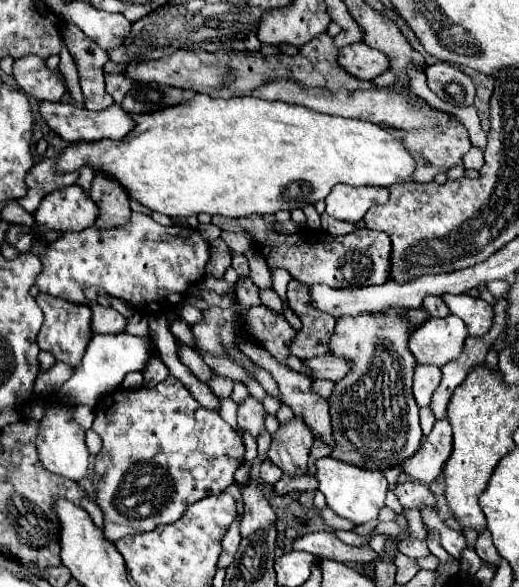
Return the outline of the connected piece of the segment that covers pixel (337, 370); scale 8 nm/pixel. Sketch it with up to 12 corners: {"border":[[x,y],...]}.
{"border":[[337,356],[305,358],[311,380],[339,380],[349,364]]}

